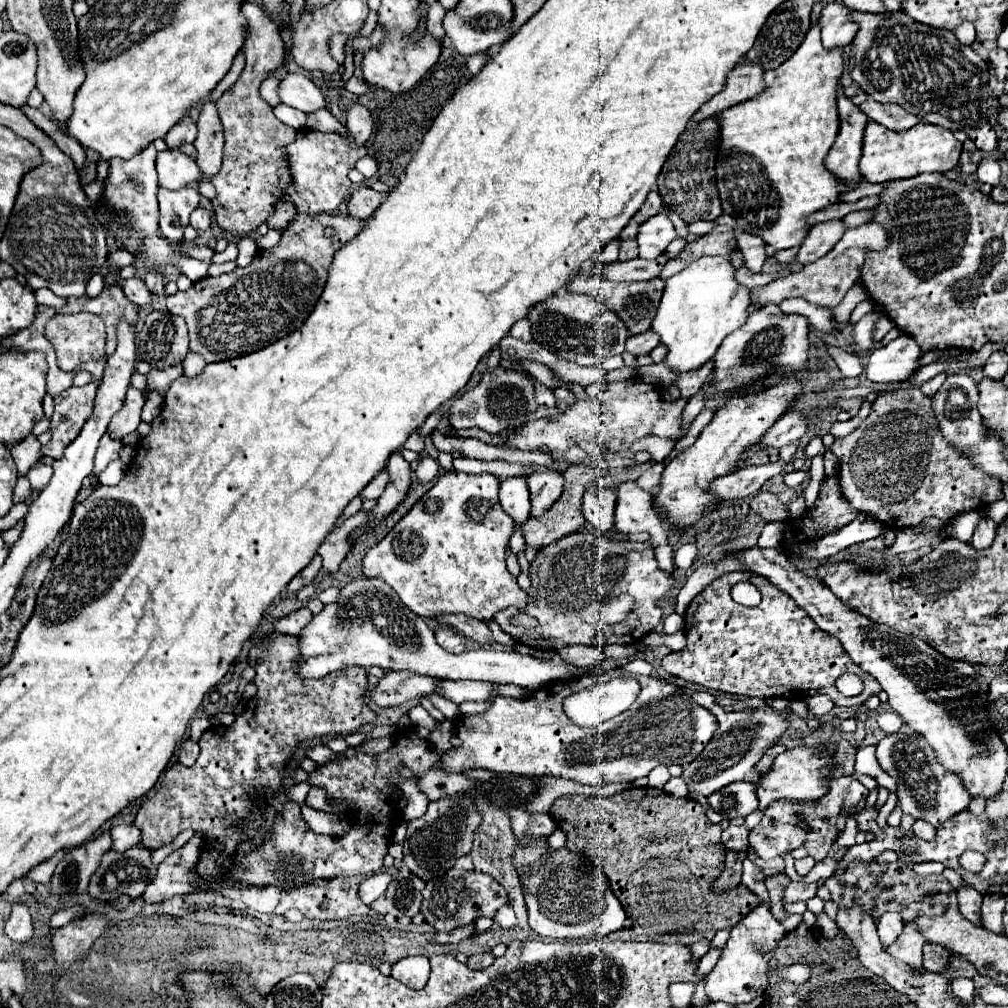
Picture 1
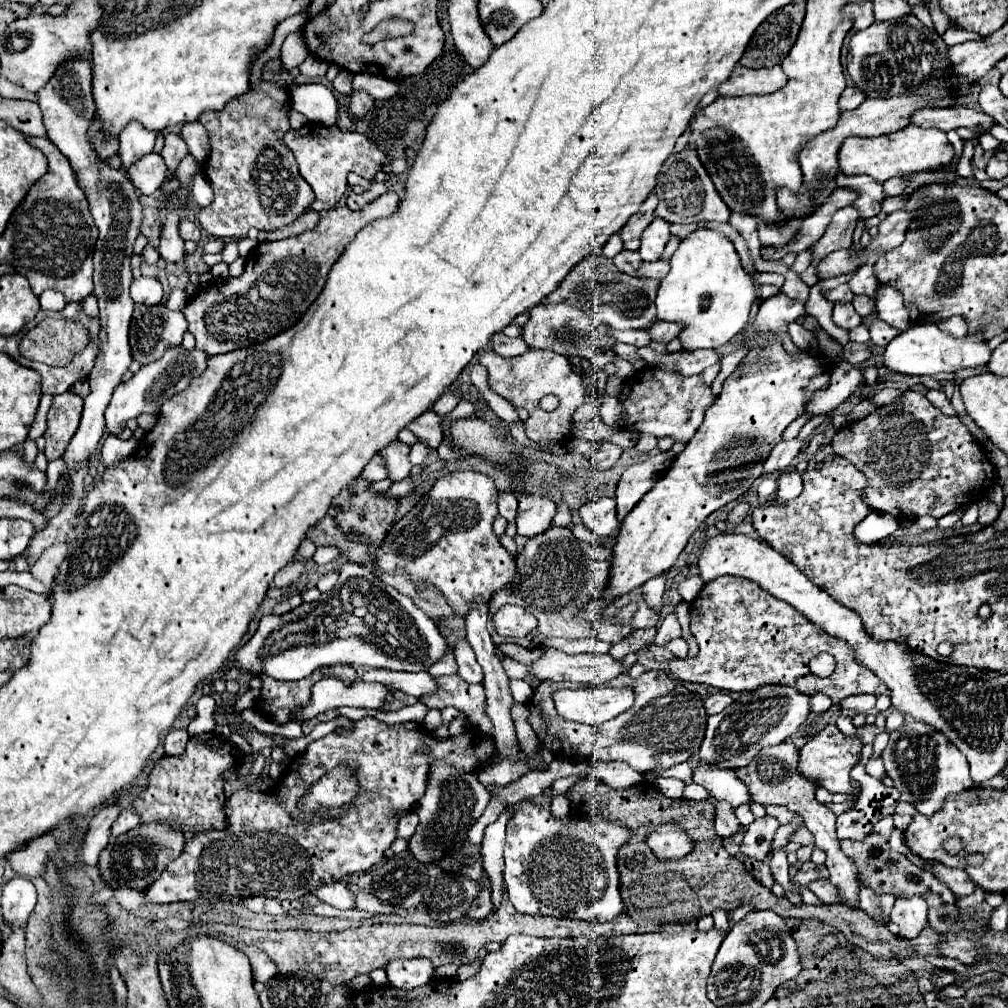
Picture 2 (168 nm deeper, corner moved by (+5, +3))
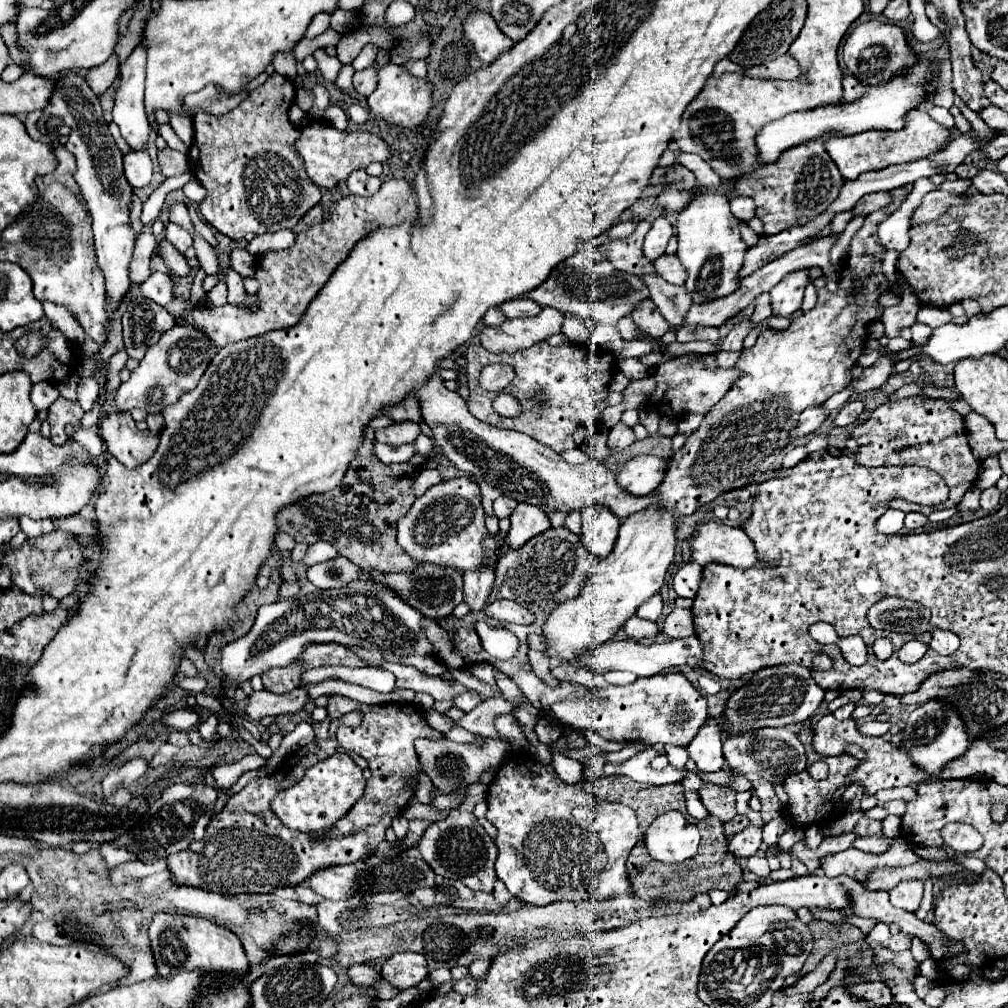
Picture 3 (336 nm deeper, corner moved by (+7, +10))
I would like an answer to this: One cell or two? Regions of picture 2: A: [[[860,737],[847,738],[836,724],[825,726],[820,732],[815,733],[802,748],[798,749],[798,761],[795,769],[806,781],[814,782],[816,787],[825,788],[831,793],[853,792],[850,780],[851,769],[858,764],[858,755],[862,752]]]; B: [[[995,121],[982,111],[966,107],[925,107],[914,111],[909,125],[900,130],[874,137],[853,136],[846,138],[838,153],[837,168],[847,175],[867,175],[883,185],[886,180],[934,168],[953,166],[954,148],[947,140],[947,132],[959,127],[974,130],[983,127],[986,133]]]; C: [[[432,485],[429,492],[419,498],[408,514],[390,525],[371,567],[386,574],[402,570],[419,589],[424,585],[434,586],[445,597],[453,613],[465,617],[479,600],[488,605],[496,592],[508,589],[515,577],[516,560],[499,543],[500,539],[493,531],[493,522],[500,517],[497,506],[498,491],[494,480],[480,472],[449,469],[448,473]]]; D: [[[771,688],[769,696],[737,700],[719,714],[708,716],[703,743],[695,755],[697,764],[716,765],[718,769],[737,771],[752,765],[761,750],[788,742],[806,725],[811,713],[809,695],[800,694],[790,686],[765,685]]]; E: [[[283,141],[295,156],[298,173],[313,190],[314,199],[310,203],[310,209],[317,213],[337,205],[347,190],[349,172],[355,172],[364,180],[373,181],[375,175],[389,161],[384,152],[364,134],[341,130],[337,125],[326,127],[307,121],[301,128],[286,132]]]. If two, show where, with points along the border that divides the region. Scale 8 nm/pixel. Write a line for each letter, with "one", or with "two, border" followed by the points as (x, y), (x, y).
A: one
B: two, border (909, 123), (924, 128), (937, 127), (946, 133)
C: one
D: one
E: one

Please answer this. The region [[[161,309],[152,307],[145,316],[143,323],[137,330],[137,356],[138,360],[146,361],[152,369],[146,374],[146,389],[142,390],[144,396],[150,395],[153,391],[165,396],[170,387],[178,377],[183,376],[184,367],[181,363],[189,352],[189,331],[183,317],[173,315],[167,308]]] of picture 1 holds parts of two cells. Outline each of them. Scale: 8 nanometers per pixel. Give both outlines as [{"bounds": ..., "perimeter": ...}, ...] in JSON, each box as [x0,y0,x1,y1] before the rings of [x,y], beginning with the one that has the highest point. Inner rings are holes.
[{"bounds":[137,307,189,368],"perimeter":[[[152,307],[137,330],[138,360],[146,361],[152,368],[172,367],[181,364],[189,352],[189,331],[183,317],[173,315],[167,308]]]},{"bounds":[142,364,184,396],"perimeter":[[[181,364],[165,368],[152,368],[146,374],[146,389],[142,390],[144,396],[150,395],[153,391],[165,396],[170,387],[178,377],[183,376],[184,367]]]}]

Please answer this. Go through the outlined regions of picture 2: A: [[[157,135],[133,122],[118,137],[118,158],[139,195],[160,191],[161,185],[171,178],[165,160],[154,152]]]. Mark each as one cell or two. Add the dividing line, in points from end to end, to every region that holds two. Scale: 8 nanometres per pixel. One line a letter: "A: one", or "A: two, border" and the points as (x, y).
A: two, border (153, 151), (145, 154), (127, 172)

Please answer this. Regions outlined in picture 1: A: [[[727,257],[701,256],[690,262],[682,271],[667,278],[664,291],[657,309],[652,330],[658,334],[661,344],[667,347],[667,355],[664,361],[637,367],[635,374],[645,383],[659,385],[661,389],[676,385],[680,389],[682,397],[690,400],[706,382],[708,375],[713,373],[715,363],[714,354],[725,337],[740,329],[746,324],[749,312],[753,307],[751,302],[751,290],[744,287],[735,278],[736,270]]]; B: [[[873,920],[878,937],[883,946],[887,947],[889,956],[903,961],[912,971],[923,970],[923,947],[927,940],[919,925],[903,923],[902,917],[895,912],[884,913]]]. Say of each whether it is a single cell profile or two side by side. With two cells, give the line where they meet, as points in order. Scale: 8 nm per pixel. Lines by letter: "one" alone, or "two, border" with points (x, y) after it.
A: two, border (712, 359), (710, 358), (700, 368), (696, 368), (693, 371), (679, 373), (673, 383)
B: two, border (904, 923), (899, 935), (887, 947)

